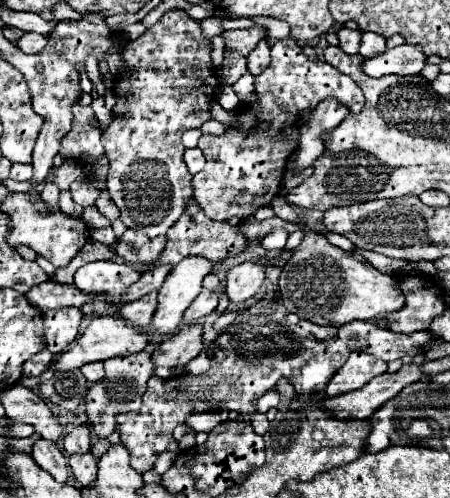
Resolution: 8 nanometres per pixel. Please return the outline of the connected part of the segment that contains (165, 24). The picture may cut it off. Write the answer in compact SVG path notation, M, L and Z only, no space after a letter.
M169 10L163 14L163 18L153 24L149 30L145 30L137 40L129 42L127 44L129 48L125 50L127 54L127 64L129 64L129 74L127 76L121 76L113 88L115 96L117 96L117 104L113 108L113 116L115 120L107 126L107 130L101 134L101 142L103 142L103 148L105 148L105 156L109 158L109 174L107 174L107 192L109 196L113 198L113 202L117 204L117 208L121 210L121 220L123 224L129 228L129 230L139 230L143 234L147 234L149 238L157 238L161 234L165 234L179 218L181 214L187 210L187 204L193 200L193 184L191 184L191 174L183 162L183 144L181 144L181 134L189 128L201 128L201 124L205 120L211 118L209 114L209 102L215 98L215 92L219 88L219 82L217 82L217 76L213 74L211 70L211 42L205 40L201 36L201 26L197 20L189 18L189 14L185 10Z

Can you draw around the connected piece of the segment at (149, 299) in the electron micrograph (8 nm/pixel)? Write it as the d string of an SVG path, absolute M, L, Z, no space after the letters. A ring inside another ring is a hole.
M149 292L135 302L123 304L119 310L119 318L139 328L147 328L151 322L151 314L155 312L155 298L157 298L157 292Z

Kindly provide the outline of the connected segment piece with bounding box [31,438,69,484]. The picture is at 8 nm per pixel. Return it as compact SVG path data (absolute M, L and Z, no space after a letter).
M37 440L33 444L33 452L31 452L33 460L47 470L57 482L65 482L69 476L69 468L67 468L67 458L63 456L63 452L55 446L55 442L47 442L47 440Z

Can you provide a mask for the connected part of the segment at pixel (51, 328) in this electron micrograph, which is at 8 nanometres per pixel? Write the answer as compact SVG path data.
M61 308L43 312L43 330L47 348L53 354L67 350L67 346L77 338L83 312L79 308Z

